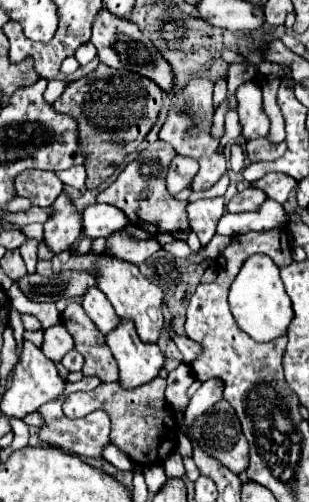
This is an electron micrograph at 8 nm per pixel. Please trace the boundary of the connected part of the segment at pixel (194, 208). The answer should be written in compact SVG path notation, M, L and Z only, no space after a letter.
M224 197L192 201L188 203L186 211L188 211L190 229L198 235L200 243L206 245L216 233L218 219L224 215Z

